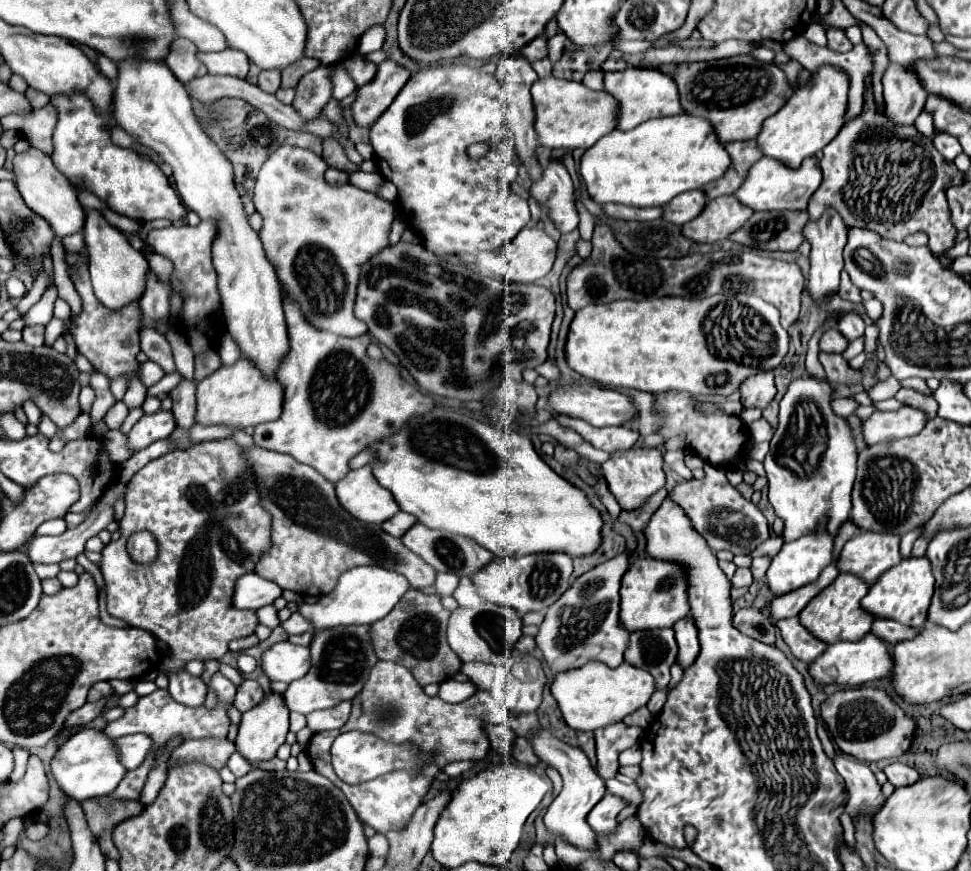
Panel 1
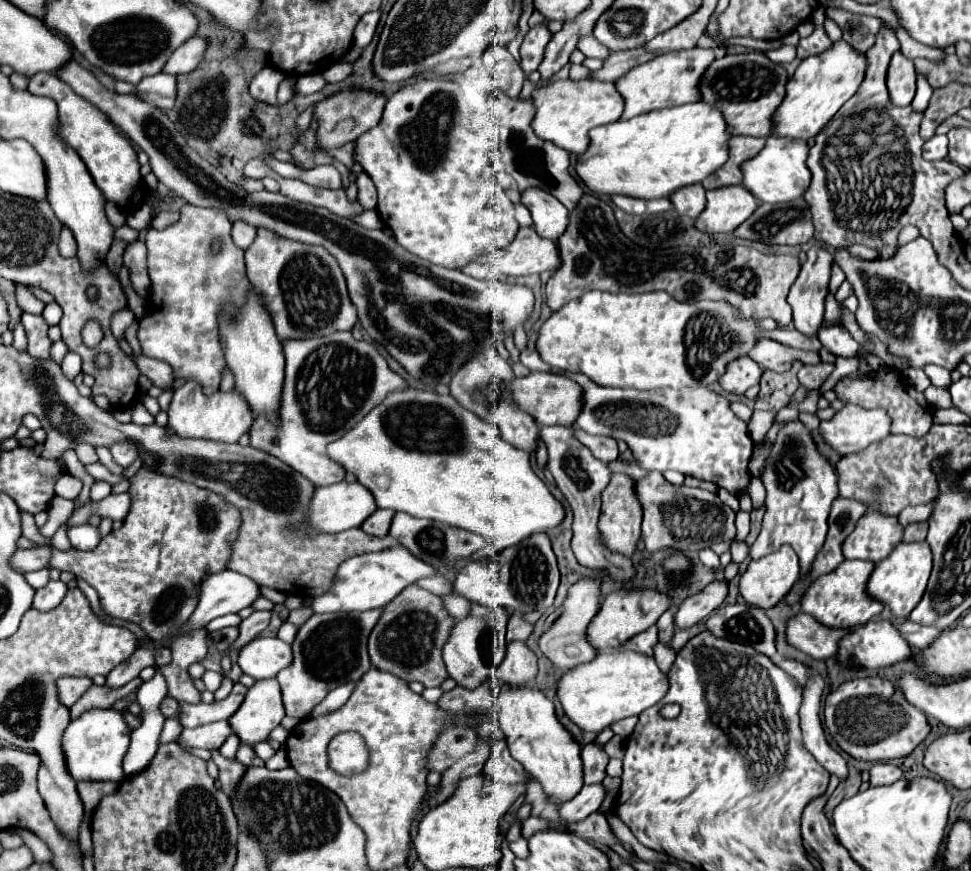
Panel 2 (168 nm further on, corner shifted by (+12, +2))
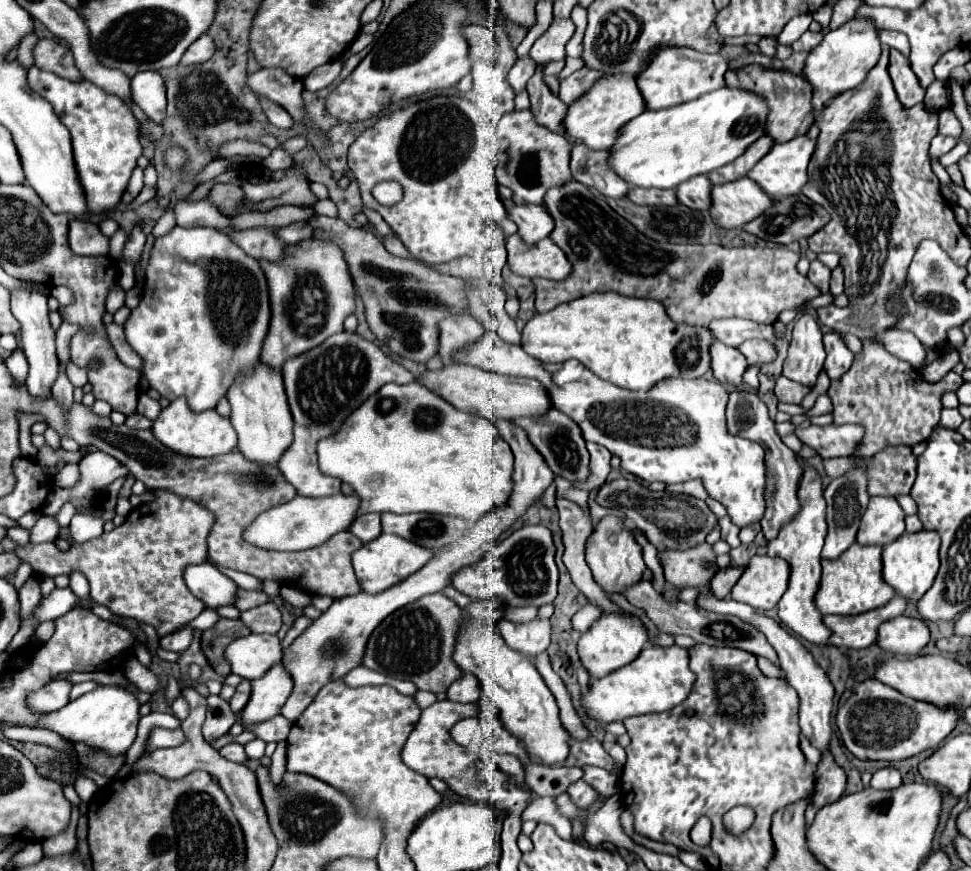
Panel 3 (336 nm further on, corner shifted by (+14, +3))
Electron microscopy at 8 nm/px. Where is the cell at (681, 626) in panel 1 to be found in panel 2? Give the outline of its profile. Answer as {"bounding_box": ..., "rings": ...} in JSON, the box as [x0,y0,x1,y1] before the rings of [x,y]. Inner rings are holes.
{"bounding_box":[674,581,728,629],"rings":[[[714,581],[710,583],[702,593],[694,597],[686,597],[674,615],[674,625],[678,629],[690,629],[696,625],[702,617],[710,615],[714,609],[718,609],[728,593],[728,583],[726,581]]]}

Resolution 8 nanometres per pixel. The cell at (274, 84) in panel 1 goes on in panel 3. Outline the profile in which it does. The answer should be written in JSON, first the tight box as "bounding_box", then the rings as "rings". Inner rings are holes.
{"bounding_box":[260,98,294,130],"rings":[[[260,98],[260,104],[262,104],[262,110],[264,114],[268,116],[268,120],[276,126],[276,128],[282,128],[282,130],[290,130],[294,126],[294,120],[292,116],[278,104],[270,102],[268,98]]]}

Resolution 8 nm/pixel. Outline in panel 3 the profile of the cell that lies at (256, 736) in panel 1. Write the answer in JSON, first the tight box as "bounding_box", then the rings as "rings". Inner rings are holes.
{"bounding_box":[242,662,294,724],"rings":[[[278,662],[266,676],[252,682],[252,696],[242,710],[244,724],[264,722],[276,714],[280,714],[284,702],[288,700],[290,692],[294,688],[292,676],[282,668],[282,662]]]}

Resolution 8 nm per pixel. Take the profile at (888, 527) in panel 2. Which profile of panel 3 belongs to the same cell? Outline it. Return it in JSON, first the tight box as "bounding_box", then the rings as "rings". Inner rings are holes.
{"bounding_box":[858,496,904,546],"rings":[[[876,496],[870,500],[858,530],[858,542],[864,546],[886,546],[904,534],[904,510],[896,498]]]}

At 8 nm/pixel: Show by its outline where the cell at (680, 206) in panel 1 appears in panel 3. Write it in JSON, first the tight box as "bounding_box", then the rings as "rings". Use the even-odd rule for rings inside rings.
{"bounding_box":[678,176,712,210],"rings":[[[694,176],[682,182],[678,188],[678,200],[692,210],[708,210],[710,208],[710,192],[712,182],[708,176]]]}

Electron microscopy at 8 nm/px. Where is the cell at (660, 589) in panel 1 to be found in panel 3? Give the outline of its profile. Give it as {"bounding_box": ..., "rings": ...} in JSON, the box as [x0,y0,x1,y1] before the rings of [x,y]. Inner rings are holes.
{"bounding_box":[578,614,648,678],"rings":[[[604,614],[588,632],[580,636],[578,642],[578,654],[582,666],[588,670],[592,678],[608,676],[610,672],[630,664],[642,650],[642,646],[648,642],[646,628],[638,618],[630,616],[616,616],[616,614]]]}

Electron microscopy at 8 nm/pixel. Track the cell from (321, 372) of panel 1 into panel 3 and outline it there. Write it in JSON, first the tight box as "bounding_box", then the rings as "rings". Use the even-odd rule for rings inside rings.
{"bounding_box":[278,332,416,498],"rings":[[[340,332],[330,340],[312,348],[310,352],[288,360],[282,368],[288,404],[294,416],[294,442],[278,462],[282,476],[296,488],[300,496],[322,498],[340,492],[340,480],[324,476],[318,470],[316,442],[332,436],[346,416],[358,408],[370,394],[388,382],[408,384],[416,380],[404,366],[388,358],[374,342],[364,340],[358,334]]]}

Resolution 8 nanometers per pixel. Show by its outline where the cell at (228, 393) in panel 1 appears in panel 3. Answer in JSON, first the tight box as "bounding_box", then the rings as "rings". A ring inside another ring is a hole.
{"bounding_box":[152,398,236,458],"rings":[[[178,398],[170,402],[168,408],[162,410],[158,420],[152,424],[152,434],[156,440],[160,440],[166,448],[182,454],[182,456],[194,456],[194,458],[212,458],[218,454],[228,454],[236,448],[236,432],[228,418],[222,418],[216,410],[206,412],[192,412],[186,404],[186,398]]]}

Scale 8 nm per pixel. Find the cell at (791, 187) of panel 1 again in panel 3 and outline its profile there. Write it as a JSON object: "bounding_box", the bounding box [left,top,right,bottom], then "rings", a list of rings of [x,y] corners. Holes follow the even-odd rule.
{"bounding_box":[748,136,816,198],"rings":[[[798,136],[784,144],[774,144],[774,148],[748,172],[748,176],[756,180],[762,186],[762,190],[768,192],[772,198],[798,194],[808,182],[808,162],[810,156],[814,154],[814,148],[816,148],[816,140],[808,136]]]}

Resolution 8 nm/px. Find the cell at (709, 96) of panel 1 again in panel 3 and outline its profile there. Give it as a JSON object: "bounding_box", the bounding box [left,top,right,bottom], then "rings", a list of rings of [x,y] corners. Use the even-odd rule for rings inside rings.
{"bounding_box":[726,66,814,142],"rings":[[[746,66],[740,70],[728,70],[726,72],[726,86],[730,88],[742,88],[750,90],[754,94],[760,94],[768,100],[770,108],[770,118],[766,122],[766,132],[776,140],[776,142],[786,142],[792,140],[794,136],[804,136],[808,134],[810,126],[814,124],[814,114],[812,114],[812,88],[806,78],[794,76],[788,70],[776,70],[776,68],[762,68],[762,66]]]}

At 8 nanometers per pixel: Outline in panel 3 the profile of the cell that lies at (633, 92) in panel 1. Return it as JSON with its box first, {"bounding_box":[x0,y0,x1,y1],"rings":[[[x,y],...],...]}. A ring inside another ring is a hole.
{"bounding_box":[638,48,728,110],"rings":[[[664,48],[660,50],[650,66],[640,74],[638,86],[650,110],[670,108],[682,102],[690,102],[706,92],[724,86],[724,74],[728,70],[728,60],[720,54],[704,54],[692,48]]]}

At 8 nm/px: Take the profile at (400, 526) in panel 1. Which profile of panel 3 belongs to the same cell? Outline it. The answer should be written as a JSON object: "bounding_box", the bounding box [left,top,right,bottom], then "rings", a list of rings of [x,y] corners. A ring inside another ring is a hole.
{"bounding_box":[350,514,382,544],"rings":[[[366,514],[354,520],[354,524],[350,526],[350,532],[360,538],[364,544],[372,542],[374,538],[378,538],[382,534],[382,526],[380,526],[380,514]]]}

